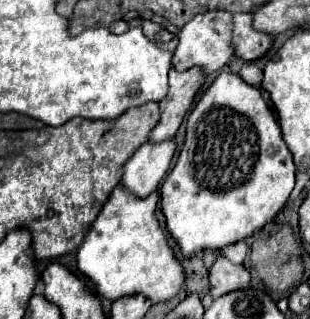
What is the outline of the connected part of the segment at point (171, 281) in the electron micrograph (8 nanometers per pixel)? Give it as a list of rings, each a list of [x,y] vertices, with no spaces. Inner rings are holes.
[[[115,187],[109,201],[89,227],[77,249],[77,269],[89,277],[97,293],[109,301],[145,295],[151,303],[169,301],[183,285],[183,269],[167,245],[163,229],[155,217],[159,195],[135,199],[123,187]]]

